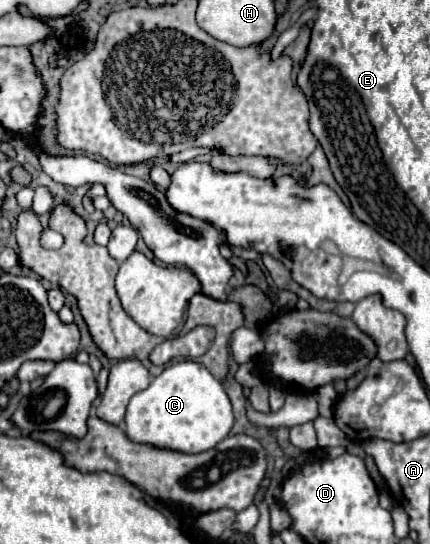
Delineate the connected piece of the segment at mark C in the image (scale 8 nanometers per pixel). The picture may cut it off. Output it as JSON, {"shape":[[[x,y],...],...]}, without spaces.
{"shape":[[[186,360],[168,366],[150,386],[132,396],[126,410],[126,436],[132,442],[152,444],[188,454],[214,448],[224,440],[234,424],[232,404],[220,380],[216,380],[204,364]]]}

